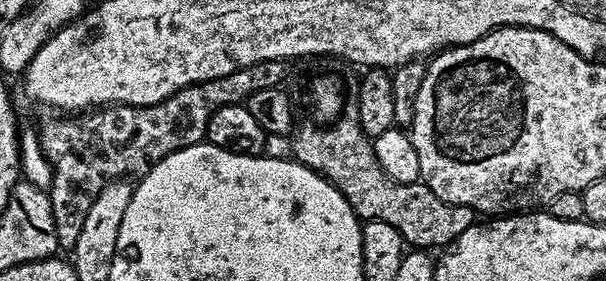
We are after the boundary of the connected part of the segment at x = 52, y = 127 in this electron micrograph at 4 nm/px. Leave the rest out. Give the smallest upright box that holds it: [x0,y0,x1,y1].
[38,62,286,252]

